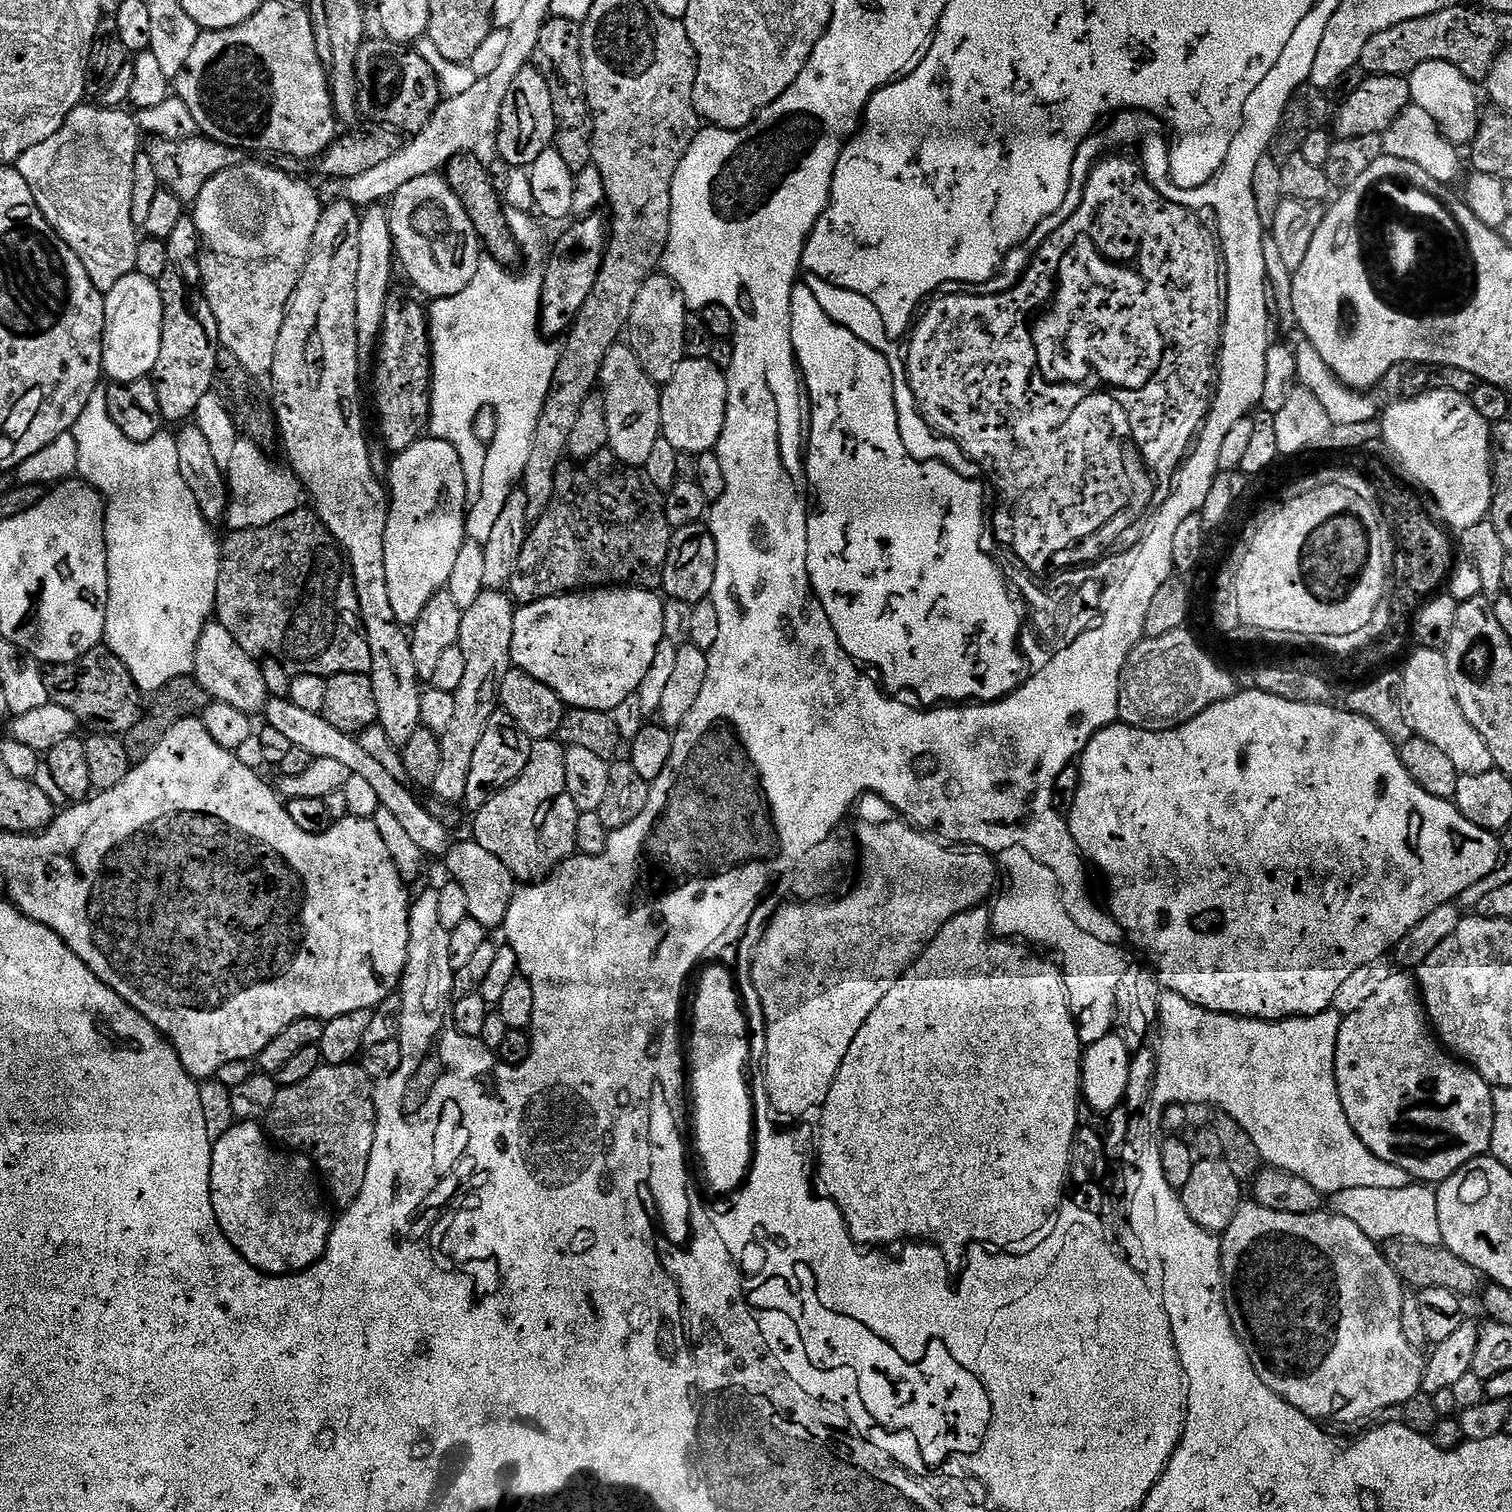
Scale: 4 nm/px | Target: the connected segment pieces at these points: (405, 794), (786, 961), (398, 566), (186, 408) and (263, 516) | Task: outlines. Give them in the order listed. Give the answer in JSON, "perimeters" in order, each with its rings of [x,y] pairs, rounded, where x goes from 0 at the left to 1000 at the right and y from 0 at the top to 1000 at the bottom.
{"perimeters":[[[[180,462],[175,467],[173,472],[174,476],[176,475],[177,481],[184,483],[188,488],[192,490],[194,495],[202,496],[207,503],[210,501],[219,501],[224,504],[226,507],[229,507],[231,512],[237,515],[242,515],[247,522],[250,522],[250,530],[252,534],[258,536],[261,541],[269,548],[269,552],[271,554],[271,557],[280,563],[281,567],[293,567],[298,560],[296,556],[297,548],[295,547],[290,539],[282,537],[279,532],[275,530],[276,524],[268,517],[261,515],[261,512],[257,512],[250,503],[242,496],[239,496],[237,489],[233,485],[221,483],[218,478],[216,478],[214,473],[205,470],[200,470],[198,467],[194,467],[194,464],[190,462]]],[[[595,544],[571,545],[569,548],[565,548],[568,567],[566,583],[569,583],[564,590],[559,589],[555,594],[548,594],[546,598],[526,598],[524,603],[513,599],[507,600],[507,607],[512,608],[512,604],[515,604],[515,610],[511,612],[503,627],[500,651],[509,676],[509,724],[513,731],[521,737],[532,735],[540,728],[548,726],[548,717],[550,712],[554,713],[554,708],[557,708],[557,702],[560,697],[562,697],[562,692],[565,692],[567,681],[573,679],[575,671],[578,671],[583,660],[591,655],[591,649],[594,649],[594,647],[597,647],[597,644],[611,630],[615,623],[620,620],[626,610],[634,604],[649,600],[656,590],[660,571],[657,567],[656,569],[653,567],[655,565],[653,563],[630,562],[610,550],[600,544]]],[[[278,290],[274,291],[269,298],[261,300],[259,304],[255,310],[255,325],[258,329],[257,345],[255,345],[255,388],[258,392],[258,401],[261,401],[261,406],[263,406],[263,411],[268,414],[272,414],[278,409],[279,403],[282,403],[284,396],[287,393],[296,390],[298,380],[300,380],[300,372],[303,372],[303,366],[306,364],[308,356],[307,345],[308,343],[308,334],[310,333],[310,330],[306,317],[306,303],[304,302],[303,298],[300,298],[300,295],[298,295],[298,292],[286,290]]],[[[123,142],[120,147],[118,147],[110,161],[112,173],[110,173],[109,180],[104,186],[108,203],[107,231],[104,231],[104,239],[99,251],[103,255],[104,271],[107,271],[107,276],[112,281],[118,281],[120,279],[126,278],[132,273],[134,263],[136,263],[136,261],[140,259],[143,247],[143,234],[147,228],[144,221],[144,213],[142,210],[142,205],[139,205],[139,200],[135,196],[134,190],[128,190],[124,194],[123,189],[128,187],[124,187],[123,184],[120,184],[120,181],[114,181],[116,180],[116,176],[114,173],[123,173],[124,171],[132,169],[131,149],[127,146],[126,142]]],[[[163,290],[153,294],[149,302],[149,317],[151,318],[150,349],[155,352],[179,348],[184,343],[195,339],[200,333],[200,321],[190,309],[185,310],[177,304],[178,300]]]]}

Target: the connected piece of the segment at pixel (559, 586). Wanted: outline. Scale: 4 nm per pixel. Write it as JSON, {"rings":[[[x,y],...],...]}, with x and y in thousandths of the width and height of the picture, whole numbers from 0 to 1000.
{"rings":[[[403,298],[382,307],[371,307],[362,338],[351,347],[345,369],[343,369],[343,377],[337,387],[338,396],[346,401],[364,394],[400,388],[436,390],[439,386],[439,375],[446,351],[442,347],[439,329],[440,326],[433,323],[424,310],[411,306]]]}

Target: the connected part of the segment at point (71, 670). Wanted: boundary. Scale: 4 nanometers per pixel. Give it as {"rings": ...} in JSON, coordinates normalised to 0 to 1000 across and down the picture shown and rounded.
{"rings":[[[70,427],[60,429],[54,435],[29,442],[29,450],[34,465],[46,470],[54,479],[62,485],[79,487],[85,484],[97,470],[97,463],[86,443]]]}

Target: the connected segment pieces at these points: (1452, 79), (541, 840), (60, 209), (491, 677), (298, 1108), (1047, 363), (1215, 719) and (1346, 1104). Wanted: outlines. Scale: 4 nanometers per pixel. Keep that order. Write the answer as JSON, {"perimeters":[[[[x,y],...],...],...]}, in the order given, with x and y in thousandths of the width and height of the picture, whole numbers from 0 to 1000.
{"perimeters":[[[[946,40],[940,41],[931,51],[934,63],[934,69],[940,71],[952,85],[952,88],[959,95],[964,97],[973,96],[976,92],[978,73],[976,74],[977,56],[964,46],[964,44],[959,44],[959,41]]],[[[368,488],[354,490],[351,496],[351,504],[348,504],[348,509],[345,509],[345,512],[343,512],[343,515],[340,517],[337,517],[337,520],[335,520],[329,525],[327,525],[324,528],[324,530],[321,530],[321,533],[314,535],[315,543],[312,545],[313,551],[312,550],[312,552],[315,558],[319,560],[319,562],[324,562],[324,565],[327,565],[327,567],[329,567],[329,570],[332,570],[332,573],[335,573],[335,575],[337,575],[342,583],[356,583],[363,578],[367,577],[370,572],[381,563],[381,544],[384,537],[380,534],[379,528],[375,524],[374,495],[374,493],[371,492],[370,489]]],[[[54,68],[53,71],[50,71],[42,79],[39,86],[33,91],[30,91],[30,94],[25,94],[25,97],[20,97],[20,99],[17,99],[17,102],[15,102],[9,106],[9,110],[13,113],[15,118],[17,118],[17,123],[20,123],[20,126],[22,128],[22,134],[26,137],[34,151],[45,161],[46,165],[49,165],[49,168],[52,168],[52,171],[57,176],[57,181],[60,181],[63,191],[71,194],[81,184],[87,183],[90,179],[89,168],[91,161],[91,149],[86,142],[86,133],[89,132],[89,107],[94,101],[94,90],[93,84],[90,83],[90,77],[87,73],[85,75],[79,74],[77,71],[63,71],[62,69],[58,68]]],[[[321,390],[313,401],[306,403],[306,406],[303,428],[308,433],[308,448],[306,448],[306,454],[303,454],[300,459],[300,478],[298,478],[296,483],[291,487],[292,505],[290,515],[287,515],[284,522],[285,526],[294,529],[291,530],[296,533],[307,528],[313,496],[319,488],[319,483],[321,483],[321,478],[324,478],[329,470],[331,449],[339,441],[339,423],[341,408],[339,397],[333,391]]],[[[212,703],[200,716],[189,718],[183,722],[181,731],[179,731],[176,748],[183,757],[195,761],[206,768],[216,788],[217,786],[220,788],[220,792],[225,798],[233,796],[237,790],[239,790],[239,783],[242,782],[242,771],[245,771],[245,761],[247,761],[247,715],[237,703],[226,705]]],[[[719,155],[712,155],[712,158],[709,159],[709,162],[705,165],[701,174],[701,180],[698,182],[698,192],[693,205],[694,206],[688,212],[686,211],[681,217],[683,228],[685,229],[685,241],[688,243],[688,248],[690,249],[691,252],[696,253],[696,251],[698,254],[716,254],[722,249],[726,249],[729,253],[733,254],[733,257],[751,258],[755,256],[757,253],[761,253],[761,247],[763,247],[765,239],[770,236],[768,233],[769,228],[763,213],[763,208],[761,205],[759,198],[757,198],[757,190],[755,189],[754,185],[751,183],[747,182],[745,179],[739,179],[738,177],[733,177],[733,173],[729,171],[729,168],[726,165],[724,165],[724,160],[721,160]]],[[[833,456],[827,457],[818,457],[812,463],[807,463],[805,466],[800,466],[797,471],[794,471],[790,476],[785,476],[782,480],[774,481],[771,484],[748,481],[746,479],[739,478],[733,479],[726,485],[724,485],[724,488],[717,494],[713,501],[714,509],[713,528],[710,528],[710,533],[705,538],[705,542],[708,552],[714,560],[714,563],[716,563],[718,569],[722,570],[723,572],[725,571],[728,573],[728,578],[733,581],[731,590],[734,593],[735,606],[742,612],[747,624],[749,622],[750,626],[755,627],[759,632],[759,635],[765,640],[765,644],[772,650],[772,655],[774,658],[784,660],[784,663],[801,669],[810,669],[812,672],[824,672],[826,675],[851,675],[856,672],[866,673],[872,669],[879,669],[883,665],[884,658],[888,649],[890,649],[890,647],[893,647],[893,644],[896,644],[896,642],[898,642],[898,639],[903,639],[903,636],[909,636],[917,633],[923,628],[925,622],[930,620],[930,618],[933,615],[935,615],[935,612],[938,612],[938,610],[940,610],[940,607],[943,607],[943,604],[948,604],[948,602],[951,602],[951,599],[961,597],[967,593],[968,589],[972,589],[972,586],[979,581],[983,581],[986,576],[989,575],[993,571],[993,563],[993,562],[991,563],[993,554],[989,550],[983,550],[980,546],[975,546],[975,544],[972,544],[963,535],[960,529],[948,528],[948,525],[943,525],[943,522],[940,522],[940,520],[938,520],[938,517],[935,517],[935,515],[933,515],[930,507],[927,507],[924,493],[918,489],[917,485],[914,485],[914,483],[911,483],[911,480],[909,480],[909,478],[891,470],[888,468],[881,468],[880,465],[866,467],[866,464],[853,464],[851,462],[845,462],[843,459],[837,459]]],[[[921,642],[905,662],[887,674],[883,693],[883,714],[888,734],[890,734],[897,753],[914,769],[930,774],[935,781],[951,784],[987,759],[988,720],[952,690],[942,668],[938,649],[932,642]]]]}

